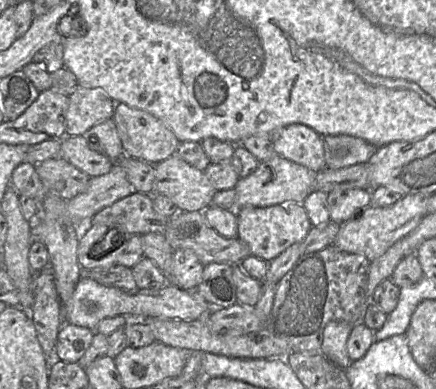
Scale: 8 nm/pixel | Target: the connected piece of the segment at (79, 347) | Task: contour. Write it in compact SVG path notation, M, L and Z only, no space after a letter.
M65 323L58 334L55 359L78 363L92 343L96 332L87 327Z

